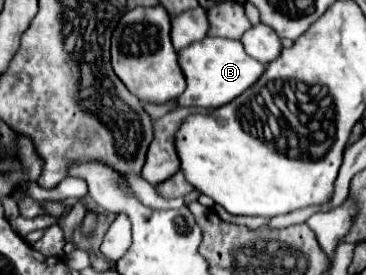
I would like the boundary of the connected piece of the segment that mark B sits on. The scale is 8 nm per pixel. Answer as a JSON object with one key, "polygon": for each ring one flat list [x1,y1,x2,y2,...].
{"polygon":[[205,37,201,39,201,43,191,43,189,47,185,47,185,51,177,53,181,71,187,79,187,89,177,97,177,103,181,103,181,107,221,107,239,97,245,89,249,89,265,71,265,65,249,57,243,45,233,39]]}

